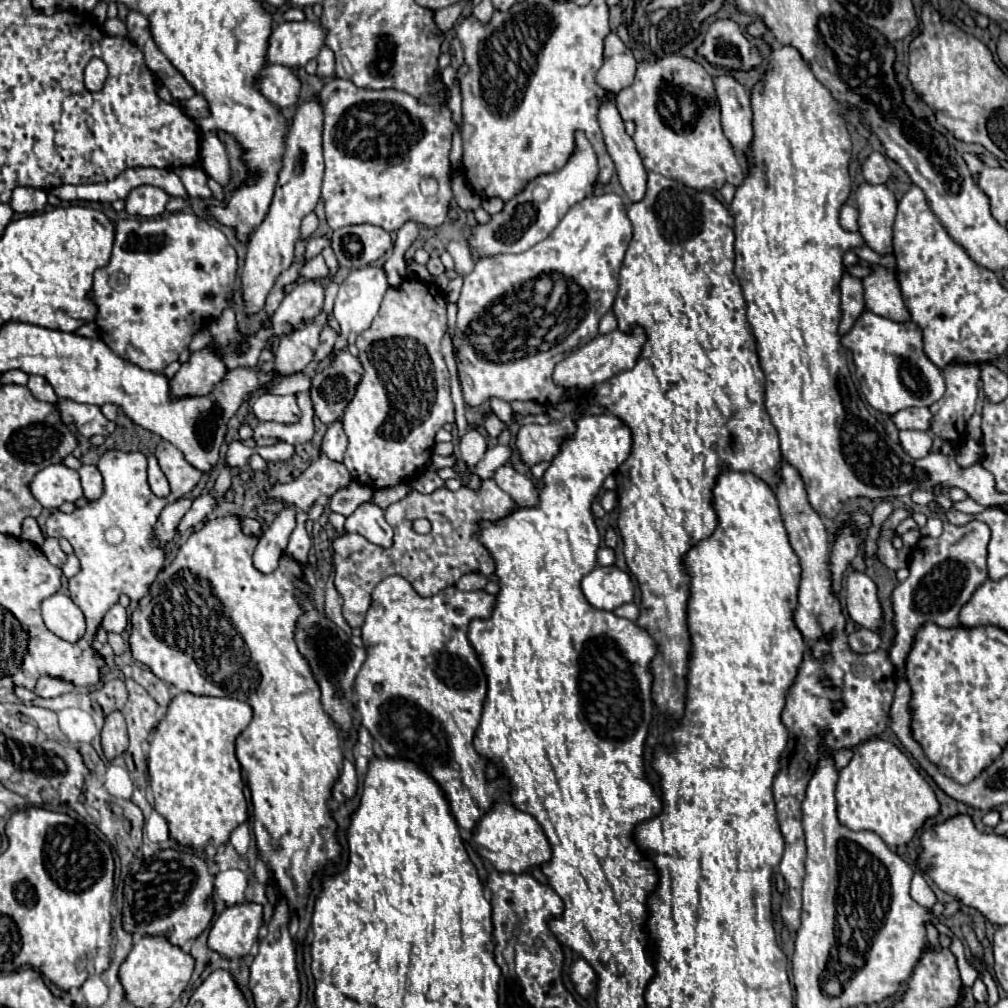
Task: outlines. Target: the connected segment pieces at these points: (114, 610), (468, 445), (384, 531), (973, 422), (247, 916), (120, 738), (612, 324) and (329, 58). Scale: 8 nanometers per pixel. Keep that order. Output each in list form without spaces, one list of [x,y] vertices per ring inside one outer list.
[[[114,604],[102,618],[102,628],[106,632],[116,632],[120,634],[126,628],[128,620],[126,620],[126,610],[120,604]]]
[[[468,428],[460,438],[460,460],[466,464],[466,486],[472,490],[478,490],[482,486],[482,480],[474,474],[474,468],[484,458],[486,448],[488,446],[484,442],[484,436],[476,428]]]
[[[372,502],[358,506],[356,512],[346,518],[344,528],[346,528],[346,532],[362,534],[368,542],[372,542],[380,548],[390,548],[394,542],[392,526],[384,520],[384,512]]]
[[[974,414],[968,422],[968,428],[966,428],[966,436],[972,438],[972,440],[980,440],[982,438],[982,430],[980,430],[980,424],[982,424],[982,416],[980,414]]]
[[[244,902],[228,906],[212,924],[208,946],[226,958],[244,958],[258,940],[258,930],[264,922],[262,904]]]
[[[114,712],[106,716],[104,728],[102,728],[102,748],[104,756],[108,760],[120,756],[128,748],[128,732],[126,732],[126,720],[122,718],[122,712]]]
[[[610,310],[602,320],[600,320],[600,328],[598,328],[598,334],[608,334],[612,330],[618,328],[618,320],[616,320],[616,314]]]
[[[324,46],[318,54],[318,70],[316,70],[318,76],[334,76],[334,52]]]

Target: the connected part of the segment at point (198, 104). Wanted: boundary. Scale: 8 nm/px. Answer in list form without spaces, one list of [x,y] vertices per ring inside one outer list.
[[[194,94],[194,96],[184,104],[184,108],[186,108],[186,112],[188,112],[190,118],[202,118],[202,116],[208,114],[208,104],[206,104],[206,100],[204,100],[202,96],[198,96],[198,94]]]

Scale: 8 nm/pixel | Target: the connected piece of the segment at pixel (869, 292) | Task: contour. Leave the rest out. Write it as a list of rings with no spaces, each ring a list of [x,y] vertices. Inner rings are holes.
[[[882,264],[872,266],[872,274],[862,280],[866,308],[878,316],[890,318],[894,322],[908,322],[910,314],[900,294],[900,284],[896,274]]]

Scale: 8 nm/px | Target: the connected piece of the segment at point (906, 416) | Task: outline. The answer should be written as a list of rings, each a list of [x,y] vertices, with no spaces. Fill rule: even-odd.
[[[906,408],[892,416],[898,430],[930,430],[932,414],[928,408]]]

